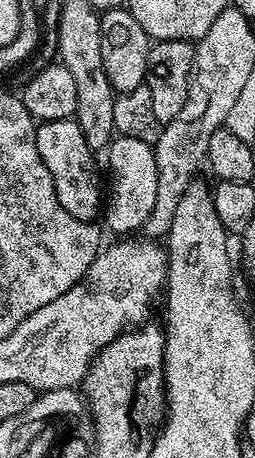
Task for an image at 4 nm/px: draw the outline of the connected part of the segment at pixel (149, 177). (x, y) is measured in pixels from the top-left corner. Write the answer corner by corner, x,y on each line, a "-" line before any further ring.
118,135
112,139
107,149
109,156
109,191
103,210
103,220
117,236
127,236
129,232
140,231
153,210
157,195
157,168
153,146
136,137

